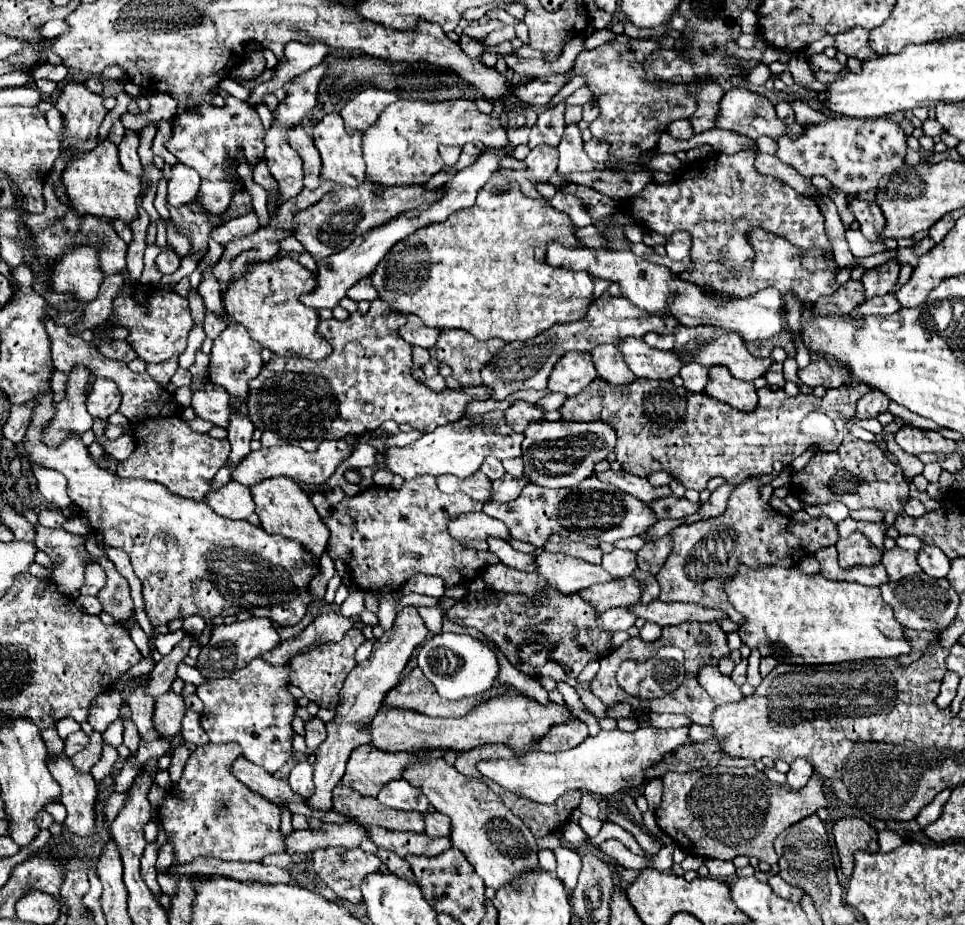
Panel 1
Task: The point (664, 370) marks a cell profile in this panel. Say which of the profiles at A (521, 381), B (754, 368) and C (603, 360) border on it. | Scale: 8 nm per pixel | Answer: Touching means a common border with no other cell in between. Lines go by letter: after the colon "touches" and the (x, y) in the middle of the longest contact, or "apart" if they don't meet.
A: touches (629, 337)
B: touches (680, 358)
C: touches (626, 362)

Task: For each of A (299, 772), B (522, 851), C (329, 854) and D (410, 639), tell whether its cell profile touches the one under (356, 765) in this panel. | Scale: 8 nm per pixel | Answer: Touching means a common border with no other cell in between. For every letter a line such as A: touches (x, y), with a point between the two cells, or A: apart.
A: apart
B: touches (408, 766)
C: apart
D: touches (348, 760)

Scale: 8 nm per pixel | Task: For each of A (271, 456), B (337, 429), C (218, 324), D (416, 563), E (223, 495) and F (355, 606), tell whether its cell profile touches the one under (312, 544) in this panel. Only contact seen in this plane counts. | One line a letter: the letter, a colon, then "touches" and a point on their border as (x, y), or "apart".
A: touches (280, 475)
B: apart
C: apart
D: touches (328, 531)
E: touches (252, 499)
F: apart

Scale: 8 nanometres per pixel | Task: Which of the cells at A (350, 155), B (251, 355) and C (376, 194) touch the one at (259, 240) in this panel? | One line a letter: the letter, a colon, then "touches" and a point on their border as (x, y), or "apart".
A: touches (329, 180)
B: apart
C: touches (309, 207)

